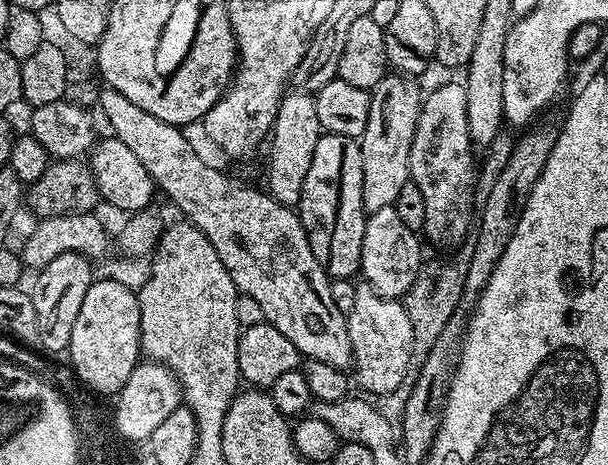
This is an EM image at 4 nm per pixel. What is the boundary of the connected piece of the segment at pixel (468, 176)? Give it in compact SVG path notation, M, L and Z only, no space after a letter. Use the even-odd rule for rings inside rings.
M443 83L436 91L428 90L417 121L417 133L413 133L413 149L409 153L410 182L421 189L425 200L425 225L422 234L435 247L455 247L473 227L471 202L475 199L475 159L471 156L473 144L469 137L469 121L465 117L465 89L463 83Z

